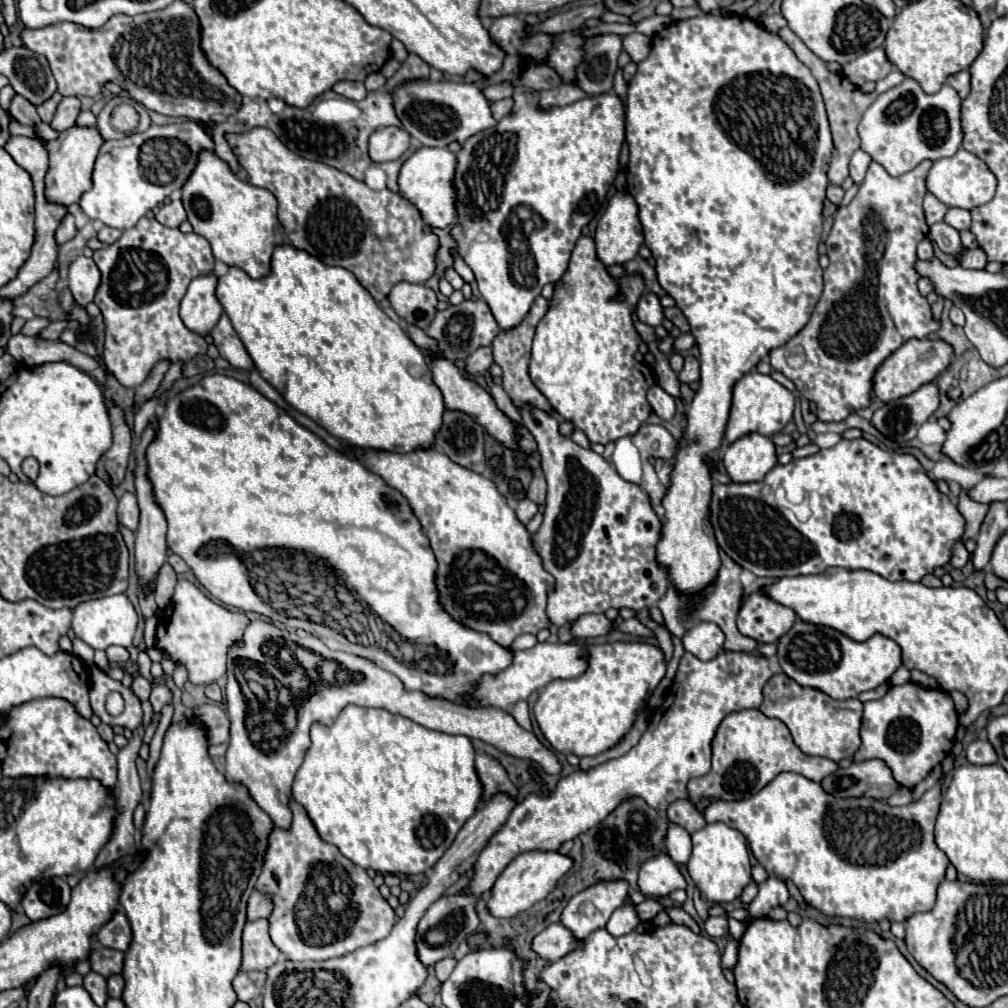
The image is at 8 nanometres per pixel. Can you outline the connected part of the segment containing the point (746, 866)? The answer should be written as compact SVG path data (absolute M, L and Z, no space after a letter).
M709 823L705 829L695 831L693 853L687 863L687 871L701 891L701 899L707 903L735 901L743 889L751 883L751 863L745 837L725 823Z

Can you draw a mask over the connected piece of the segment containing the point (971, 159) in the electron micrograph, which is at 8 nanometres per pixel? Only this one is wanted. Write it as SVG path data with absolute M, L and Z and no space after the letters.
M959 149L953 157L933 161L933 165L925 177L925 185L927 185L927 191L933 193L947 207L973 209L973 207L989 203L989 199L993 199L997 179L989 171L989 167L985 167L985 163L981 163L981 159L977 159L977 155L973 155L965 149Z

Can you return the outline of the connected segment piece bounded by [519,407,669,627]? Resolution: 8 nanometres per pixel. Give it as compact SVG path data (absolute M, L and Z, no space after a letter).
M521 407L523 425L533 433L543 459L543 471L547 477L547 499L543 523L537 533L531 535L533 549L543 561L547 573L555 577L555 591L547 593L547 617L553 625L573 623L577 615L605 613L609 607L621 609L647 609L653 607L669 587L669 569L657 563L657 543L663 537L661 521L655 515L649 495L635 483L629 483L617 475L609 461L597 455L593 449L583 449L575 441L563 437L557 427L557 415L549 415L537 407Z

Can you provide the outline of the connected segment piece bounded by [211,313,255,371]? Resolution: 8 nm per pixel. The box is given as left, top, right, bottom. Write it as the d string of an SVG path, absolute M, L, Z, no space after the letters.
M225 313L221 315L219 323L217 323L215 329L211 331L211 337L213 337L215 347L219 349L219 355L221 355L223 359L227 359L233 367L237 367L237 369L247 369L247 371L255 369L253 359L249 357L247 349L243 347L241 339L237 337L237 333L235 333L235 329L233 329L233 325L231 325L231 321L229 321L229 317L227 317Z

